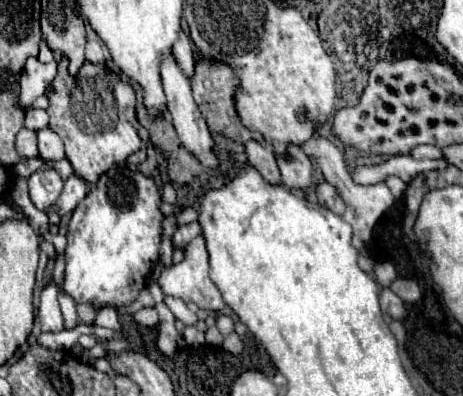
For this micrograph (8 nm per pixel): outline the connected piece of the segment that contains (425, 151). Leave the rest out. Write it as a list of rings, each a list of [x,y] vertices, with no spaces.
[[[416,146],[412,152],[410,152],[412,158],[416,160],[422,160],[422,158],[430,158],[430,160],[444,160],[444,154],[440,148],[436,146]]]

